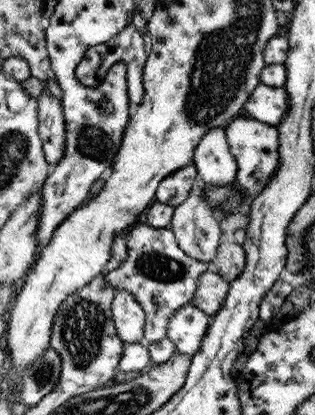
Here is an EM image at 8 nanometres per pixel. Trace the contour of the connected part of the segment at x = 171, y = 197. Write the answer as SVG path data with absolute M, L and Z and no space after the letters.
M193 163L181 167L180 170L169 174L160 182L156 192L156 201L174 208L180 206L189 198L196 179L198 179L198 172Z

